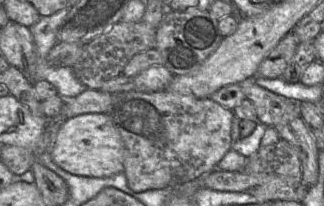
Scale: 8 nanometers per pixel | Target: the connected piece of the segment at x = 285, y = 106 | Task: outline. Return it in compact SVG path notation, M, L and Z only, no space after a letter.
M255 79L240 83L247 99L254 105L259 122L271 126L285 124L300 114L300 102L277 95L259 86Z

